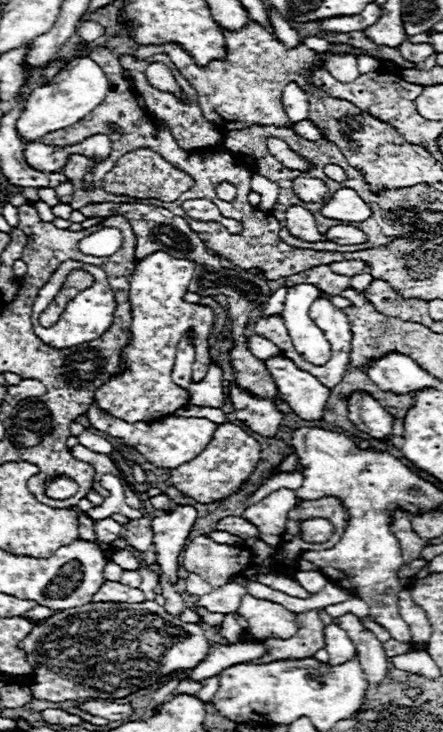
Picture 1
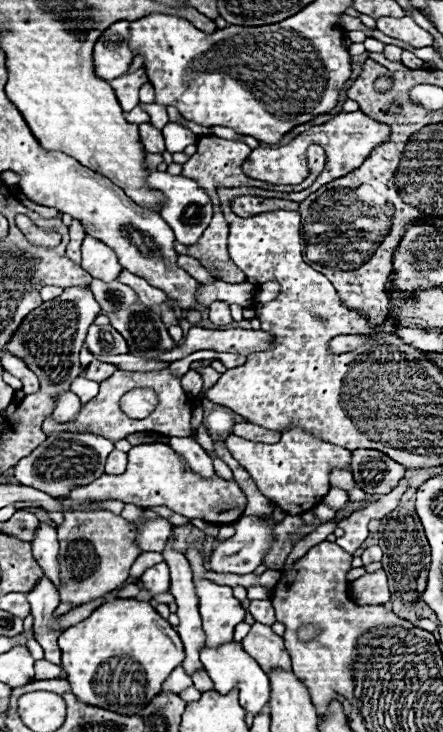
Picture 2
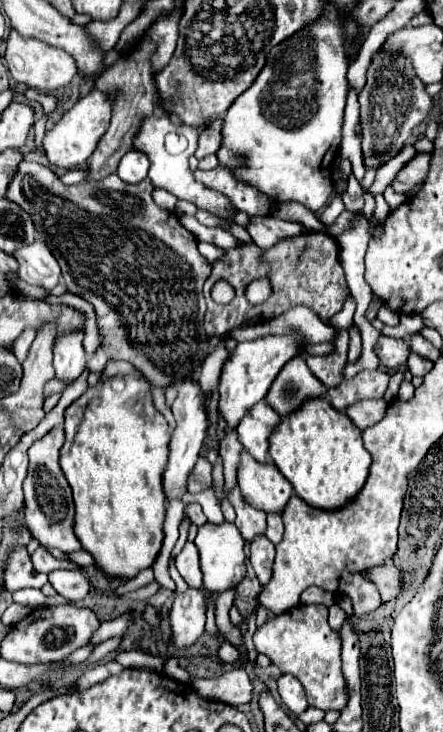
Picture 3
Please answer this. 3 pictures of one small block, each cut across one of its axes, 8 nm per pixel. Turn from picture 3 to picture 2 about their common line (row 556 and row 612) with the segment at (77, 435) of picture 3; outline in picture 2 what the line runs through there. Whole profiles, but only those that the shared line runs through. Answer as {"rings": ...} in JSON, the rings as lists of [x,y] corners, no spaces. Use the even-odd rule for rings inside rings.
{"rings":[[[134,598],[108,600],[96,608],[86,620],[72,628],[66,628],[58,646],[62,650],[62,670],[66,680],[70,680],[72,694],[84,704],[98,704],[100,708],[110,708],[110,712],[122,712],[122,716],[140,714],[142,708],[162,690],[162,682],[170,672],[184,662],[184,648],[172,626],[148,604]]]}

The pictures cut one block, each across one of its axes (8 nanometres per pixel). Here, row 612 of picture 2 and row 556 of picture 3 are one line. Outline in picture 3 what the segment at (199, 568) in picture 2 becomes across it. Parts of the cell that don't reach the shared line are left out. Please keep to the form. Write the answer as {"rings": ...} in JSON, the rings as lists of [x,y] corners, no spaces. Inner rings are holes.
{"rings":[[[230,522],[224,524],[206,524],[198,528],[198,536],[194,540],[194,544],[200,550],[200,566],[202,566],[202,574],[204,574],[204,586],[214,592],[220,594],[228,588],[236,588],[240,584],[240,580],[246,574],[246,556],[244,556],[244,538],[238,534],[238,528]]]}

